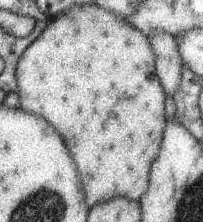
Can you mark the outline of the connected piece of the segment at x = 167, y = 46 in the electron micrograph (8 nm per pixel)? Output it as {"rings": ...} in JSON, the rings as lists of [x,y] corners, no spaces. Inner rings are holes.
{"rings":[[[162,33],[150,36],[149,39],[155,52],[156,74],[166,95],[173,98],[180,88],[184,66],[176,36]]]}

